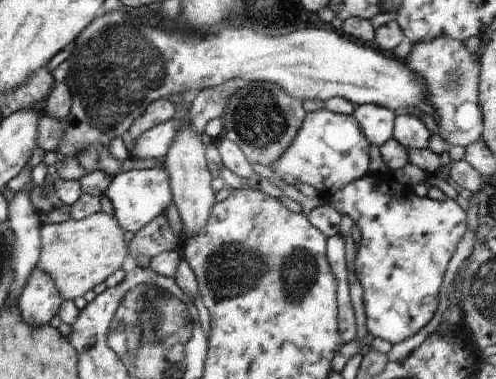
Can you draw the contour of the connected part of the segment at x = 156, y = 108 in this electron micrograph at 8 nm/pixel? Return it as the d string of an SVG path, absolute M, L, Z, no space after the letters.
M165 98L153 102L146 113L140 119L137 119L136 123L133 123L133 126L130 127L125 135L121 136L127 151L130 153L134 148L136 139L141 134L145 134L152 127L159 126L160 123L168 122L175 117L176 111L177 107Z

